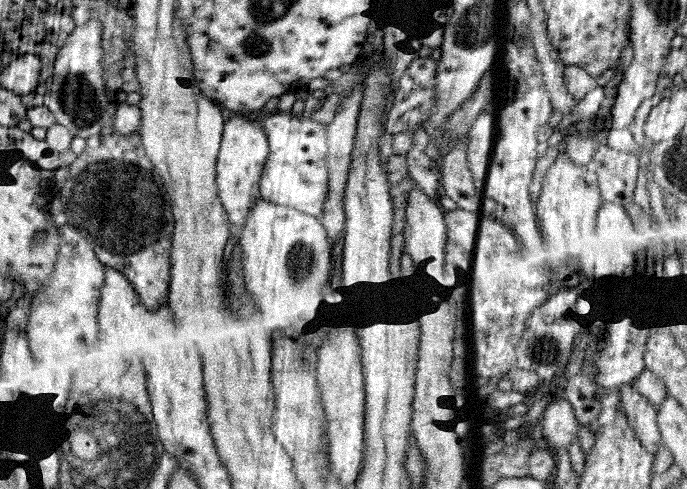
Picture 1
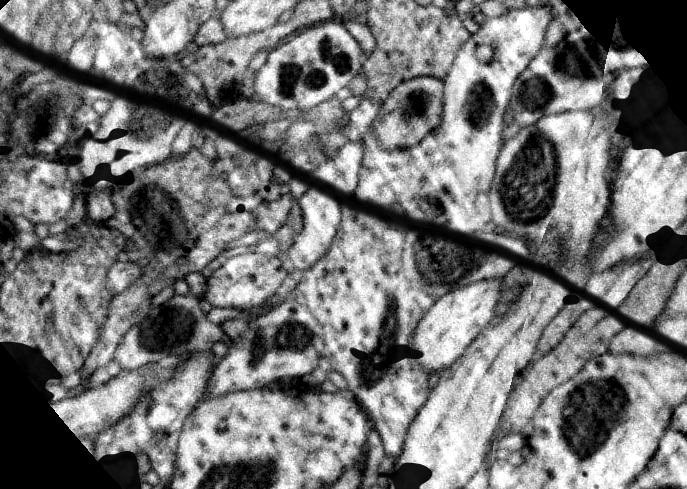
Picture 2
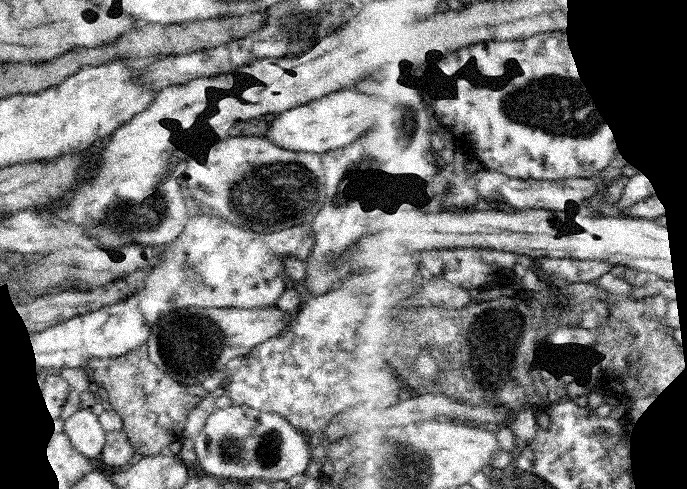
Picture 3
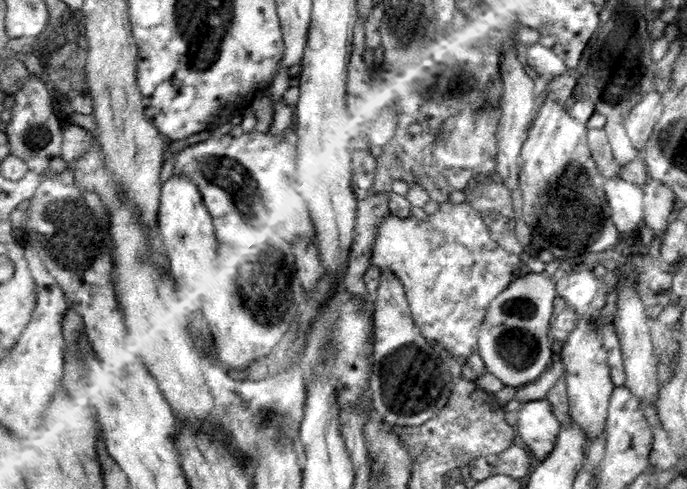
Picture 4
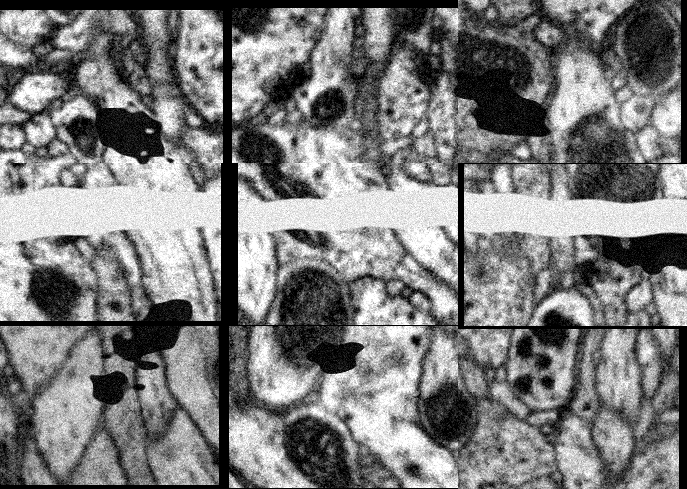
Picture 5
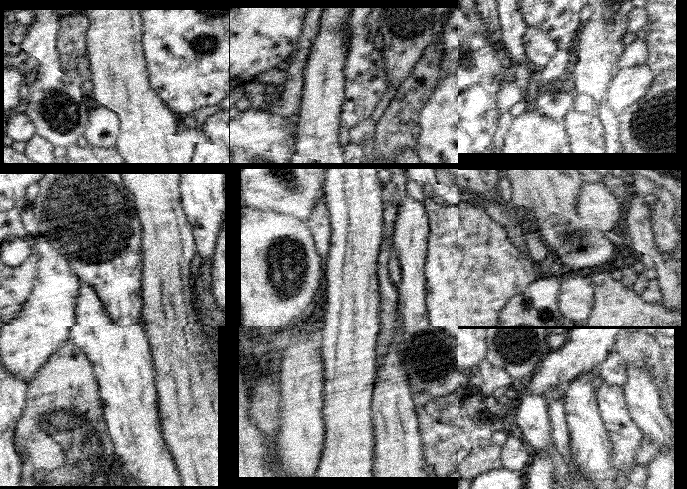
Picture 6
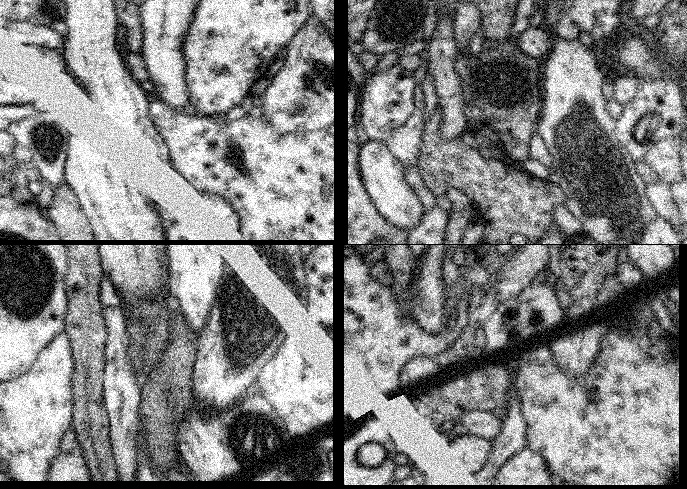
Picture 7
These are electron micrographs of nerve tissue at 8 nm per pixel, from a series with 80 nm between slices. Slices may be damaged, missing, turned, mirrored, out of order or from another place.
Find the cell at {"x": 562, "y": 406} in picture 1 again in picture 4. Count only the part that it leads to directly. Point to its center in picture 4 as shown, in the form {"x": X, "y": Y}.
{"x": 537, "y": 425}

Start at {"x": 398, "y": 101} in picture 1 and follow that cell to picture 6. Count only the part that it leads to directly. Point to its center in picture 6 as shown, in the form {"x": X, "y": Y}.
{"x": 365, "y": 77}

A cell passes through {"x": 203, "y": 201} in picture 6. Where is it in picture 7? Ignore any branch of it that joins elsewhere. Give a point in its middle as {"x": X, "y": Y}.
{"x": 195, "y": 257}

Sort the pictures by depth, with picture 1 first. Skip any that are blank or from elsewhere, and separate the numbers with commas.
1, 6, 4, 3, 5, 2, 7

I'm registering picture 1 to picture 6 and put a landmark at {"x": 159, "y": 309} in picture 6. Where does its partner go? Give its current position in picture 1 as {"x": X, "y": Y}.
{"x": 186, "y": 302}

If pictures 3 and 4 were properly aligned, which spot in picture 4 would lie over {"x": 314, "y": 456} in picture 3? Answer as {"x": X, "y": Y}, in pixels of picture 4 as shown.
{"x": 529, "y": 268}

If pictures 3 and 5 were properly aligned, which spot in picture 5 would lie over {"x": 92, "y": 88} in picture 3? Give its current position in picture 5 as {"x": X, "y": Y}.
{"x": 165, "y": 456}

